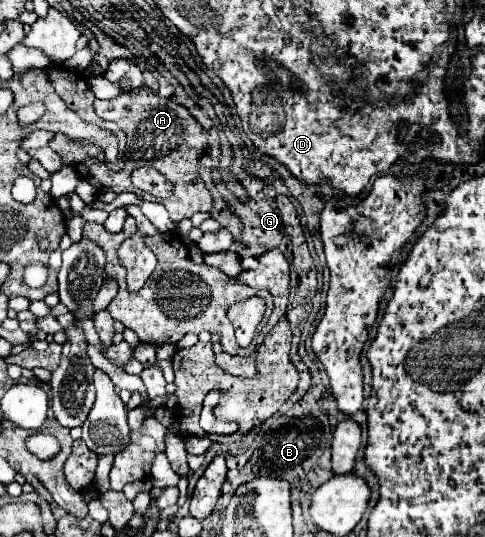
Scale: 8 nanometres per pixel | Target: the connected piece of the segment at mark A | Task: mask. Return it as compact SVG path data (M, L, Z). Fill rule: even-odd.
M142 87L140 91L122 93L114 99L110 99L110 101L98 99L94 103L94 111L100 119L118 117L118 125L126 135L124 169L120 172L114 172L106 165L98 165L94 162L94 159L86 159L77 165L77 171L82 179L86 179L94 185L99 193L106 192L107 187L110 191L121 193L126 191L126 187L120 187L123 177L126 181L122 183L128 183L132 169L150 165L150 167L158 169L174 187L174 195L170 199L164 199L166 203L162 203L168 209L174 223L176 223L178 215L188 215L188 213L212 209L210 191L200 181L200 175L198 175L198 169L196 169L196 165L200 163L200 157L206 151L206 133L196 123L196 119L188 113L186 107L178 105L174 99L162 99L162 97L154 95L148 87ZM126 129L138 129L138 133L126 133Z

